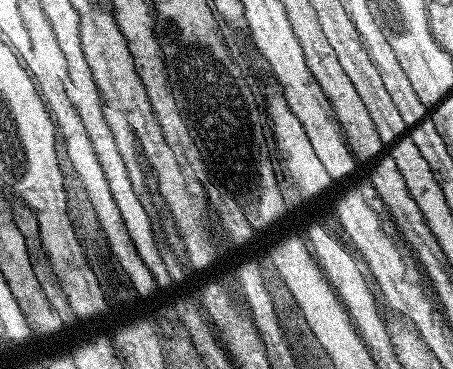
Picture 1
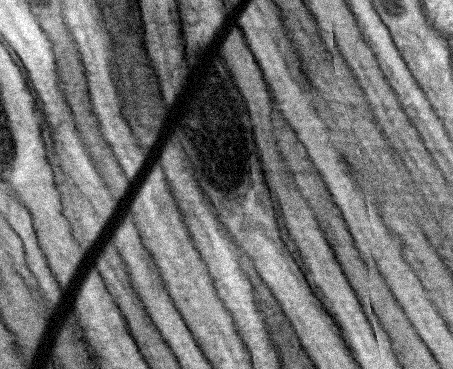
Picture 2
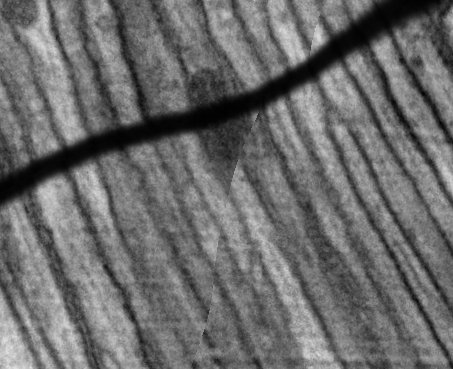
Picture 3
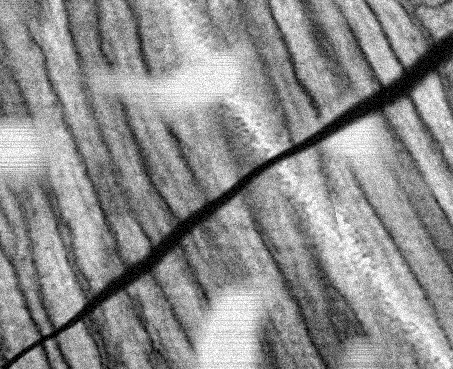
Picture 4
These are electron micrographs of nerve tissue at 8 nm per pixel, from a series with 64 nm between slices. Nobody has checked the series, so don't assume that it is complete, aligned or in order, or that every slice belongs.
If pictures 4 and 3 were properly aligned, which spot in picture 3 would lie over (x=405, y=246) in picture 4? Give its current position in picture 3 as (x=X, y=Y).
(x=423, y=251)

